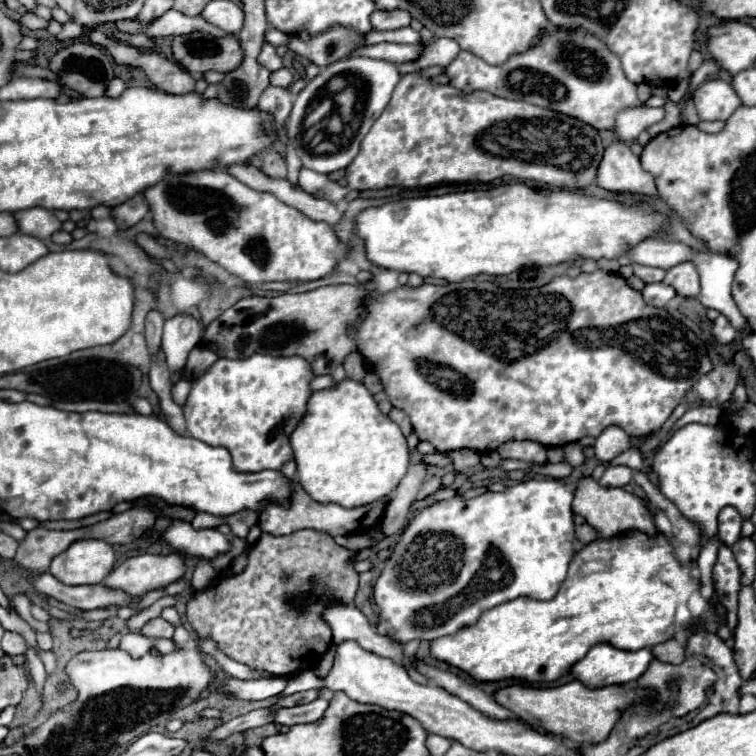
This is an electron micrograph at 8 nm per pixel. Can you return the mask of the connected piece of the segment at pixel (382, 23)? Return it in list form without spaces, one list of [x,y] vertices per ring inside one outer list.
[[[375,10],[371,16],[371,24],[375,30],[397,30],[409,26],[411,14],[405,10]]]

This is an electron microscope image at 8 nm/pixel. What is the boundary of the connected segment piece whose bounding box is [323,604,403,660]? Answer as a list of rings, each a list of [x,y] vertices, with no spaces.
[[[333,604],[323,612],[325,622],[333,630],[333,642],[341,644],[347,640],[357,642],[363,650],[369,650],[377,656],[401,660],[403,658],[403,646],[395,640],[389,640],[387,636],[377,634],[377,630],[369,624],[369,620],[355,608],[345,604]]]

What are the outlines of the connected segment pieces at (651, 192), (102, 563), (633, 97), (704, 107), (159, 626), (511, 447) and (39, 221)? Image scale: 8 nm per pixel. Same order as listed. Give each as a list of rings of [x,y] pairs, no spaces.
[[[613,142],[601,160],[597,184],[615,194],[637,194],[657,198],[657,184],[653,174],[645,172],[639,158],[631,154],[627,144]]]
[[[83,538],[51,560],[49,572],[63,584],[101,584],[113,570],[115,550],[105,540]]]
[[[545,28],[539,34],[539,42],[535,42],[531,48],[527,48],[525,52],[513,54],[503,66],[493,66],[487,64],[485,60],[481,60],[479,56],[461,50],[457,54],[457,58],[445,66],[445,74],[449,76],[449,84],[459,88],[465,94],[471,94],[475,90],[487,90],[495,96],[501,98],[509,98],[509,100],[523,100],[535,106],[543,106],[567,116],[573,116],[597,130],[609,130],[613,128],[613,116],[627,106],[633,104],[641,104],[637,100],[637,84],[633,84],[631,80],[627,80],[623,68],[621,68],[621,60],[617,54],[613,54],[607,44],[597,38],[595,34],[591,34],[585,28]]]
[[[717,78],[703,82],[695,90],[693,104],[699,120],[713,122],[713,120],[727,120],[741,106],[741,100],[733,92],[731,84]]]
[[[153,618],[141,628],[141,634],[147,638],[171,638],[173,626],[163,618]]]
[[[537,442],[501,444],[499,454],[501,458],[515,458],[515,460],[525,460],[525,462],[537,462],[537,464],[547,462],[547,450],[543,444],[537,444]]]
[[[39,206],[37,208],[21,210],[15,216],[17,216],[19,230],[25,232],[25,234],[35,236],[39,240],[51,238],[63,226],[63,222],[51,210],[45,210],[45,208],[39,208]]]

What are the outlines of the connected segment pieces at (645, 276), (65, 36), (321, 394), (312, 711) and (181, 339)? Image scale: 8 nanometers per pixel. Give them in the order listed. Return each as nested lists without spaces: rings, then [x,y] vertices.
[[[633,264],[633,270],[635,270],[635,276],[639,276],[645,284],[661,282],[661,280],[665,278],[665,270],[661,270],[661,268],[651,268],[651,266],[643,266],[643,264]]]
[[[67,22],[67,24],[63,24],[61,32],[59,32],[55,38],[57,38],[57,40],[71,40],[71,38],[77,38],[79,34],[83,34],[83,30],[85,30],[85,28],[81,28],[81,26],[75,24],[75,22]]]
[[[351,378],[311,394],[307,412],[291,434],[291,448],[303,490],[321,504],[335,502],[345,508],[385,498],[409,466],[409,450],[399,426],[379,410],[365,384]]]
[[[317,698],[309,704],[301,704],[301,706],[291,706],[291,708],[277,708],[275,710],[275,724],[283,724],[283,726],[295,726],[295,724],[305,724],[305,722],[315,722],[323,716],[325,708],[327,708],[327,700],[325,698]]]
[[[179,314],[165,320],[161,348],[171,372],[171,384],[177,384],[183,376],[189,352],[201,342],[201,326],[193,316]]]

